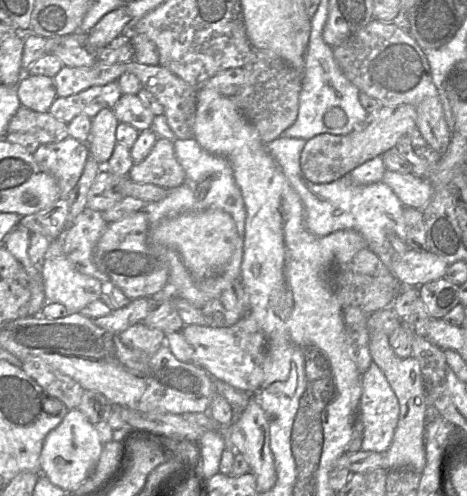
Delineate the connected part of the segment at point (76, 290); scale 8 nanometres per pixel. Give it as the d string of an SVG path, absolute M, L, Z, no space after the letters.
M52 239L41 267L46 302L64 305L69 314L80 311L100 299L102 283L80 273L63 251L63 239Z

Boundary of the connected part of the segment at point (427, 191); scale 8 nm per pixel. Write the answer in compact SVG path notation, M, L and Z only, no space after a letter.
M385 171L381 182L388 185L405 207L423 210L430 202L434 188L425 178Z

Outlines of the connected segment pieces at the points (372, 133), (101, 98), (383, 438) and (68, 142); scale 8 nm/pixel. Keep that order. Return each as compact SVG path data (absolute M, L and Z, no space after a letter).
M412 105L397 107L380 106L353 131L345 135L320 134L308 140L301 152L300 165L305 178L314 184L336 181L353 169L387 151L394 149L398 141L416 132L417 113Z
M114 81L90 87L72 96L57 96L48 113L67 125L77 115L87 115L93 119L102 109L112 109L122 95L118 81Z
M372 361L362 374L362 395L358 421L363 425L363 451L385 453L390 447L399 419L399 402L381 369Z
M67 137L59 142L41 144L33 156L39 166L56 179L61 198L67 198L83 173L89 150L87 143Z

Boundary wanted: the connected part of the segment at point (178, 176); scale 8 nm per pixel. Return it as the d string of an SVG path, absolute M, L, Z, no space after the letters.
M160 137L146 158L133 164L127 176L136 183L153 184L165 189L178 187L186 181L173 141Z

